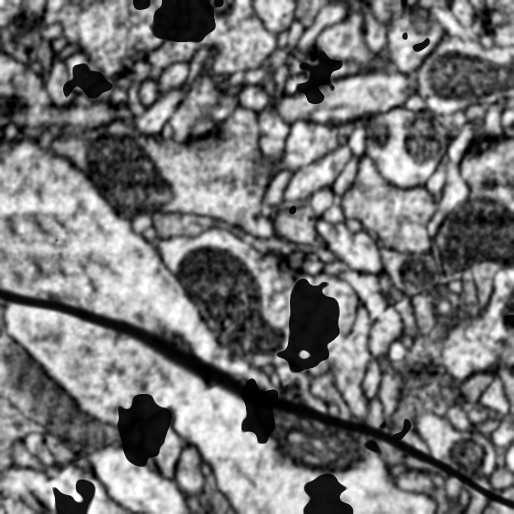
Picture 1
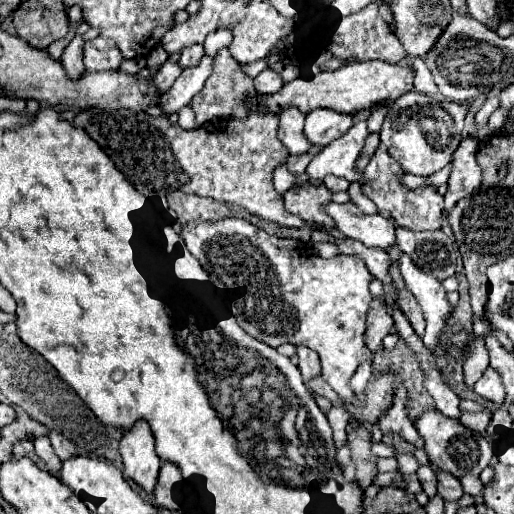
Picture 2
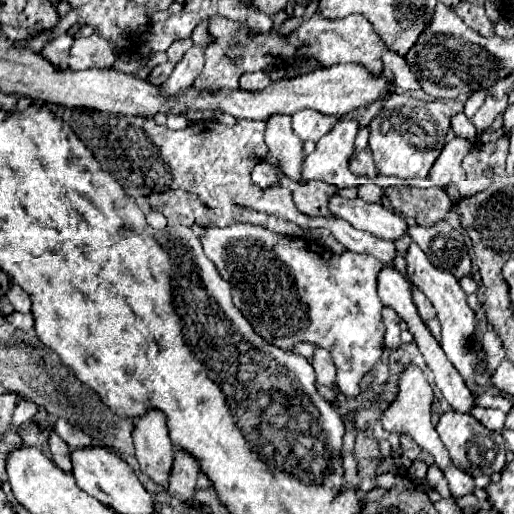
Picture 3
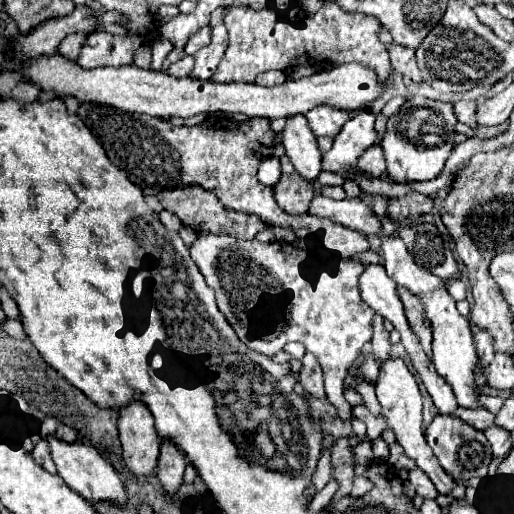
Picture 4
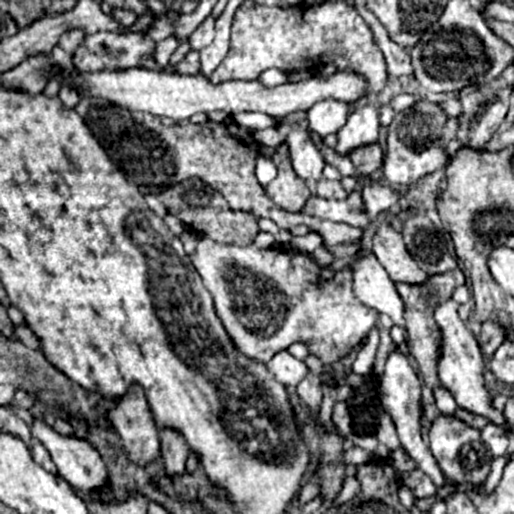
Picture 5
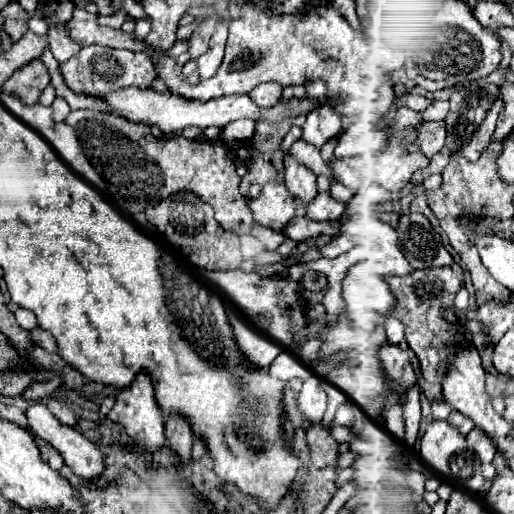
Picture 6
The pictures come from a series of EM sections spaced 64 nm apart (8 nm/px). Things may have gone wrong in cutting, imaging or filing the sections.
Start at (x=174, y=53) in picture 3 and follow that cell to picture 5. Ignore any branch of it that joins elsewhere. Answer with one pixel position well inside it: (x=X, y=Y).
(x=204, y=37)

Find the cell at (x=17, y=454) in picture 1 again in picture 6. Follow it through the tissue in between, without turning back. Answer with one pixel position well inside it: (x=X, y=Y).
(x=0, y=409)

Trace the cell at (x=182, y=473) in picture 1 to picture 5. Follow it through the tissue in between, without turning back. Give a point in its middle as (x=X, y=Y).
(x=174, y=452)

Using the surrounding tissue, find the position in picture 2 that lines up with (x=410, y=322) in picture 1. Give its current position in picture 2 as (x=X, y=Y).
(x=402, y=316)

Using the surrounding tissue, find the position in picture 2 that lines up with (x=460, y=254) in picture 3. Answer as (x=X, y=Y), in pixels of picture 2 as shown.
(x=446, y=256)

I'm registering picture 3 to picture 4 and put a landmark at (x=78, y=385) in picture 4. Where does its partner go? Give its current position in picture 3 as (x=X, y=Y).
(x=92, y=383)

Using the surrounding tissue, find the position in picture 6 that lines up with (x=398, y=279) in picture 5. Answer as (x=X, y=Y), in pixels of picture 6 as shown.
(x=393, y=278)

